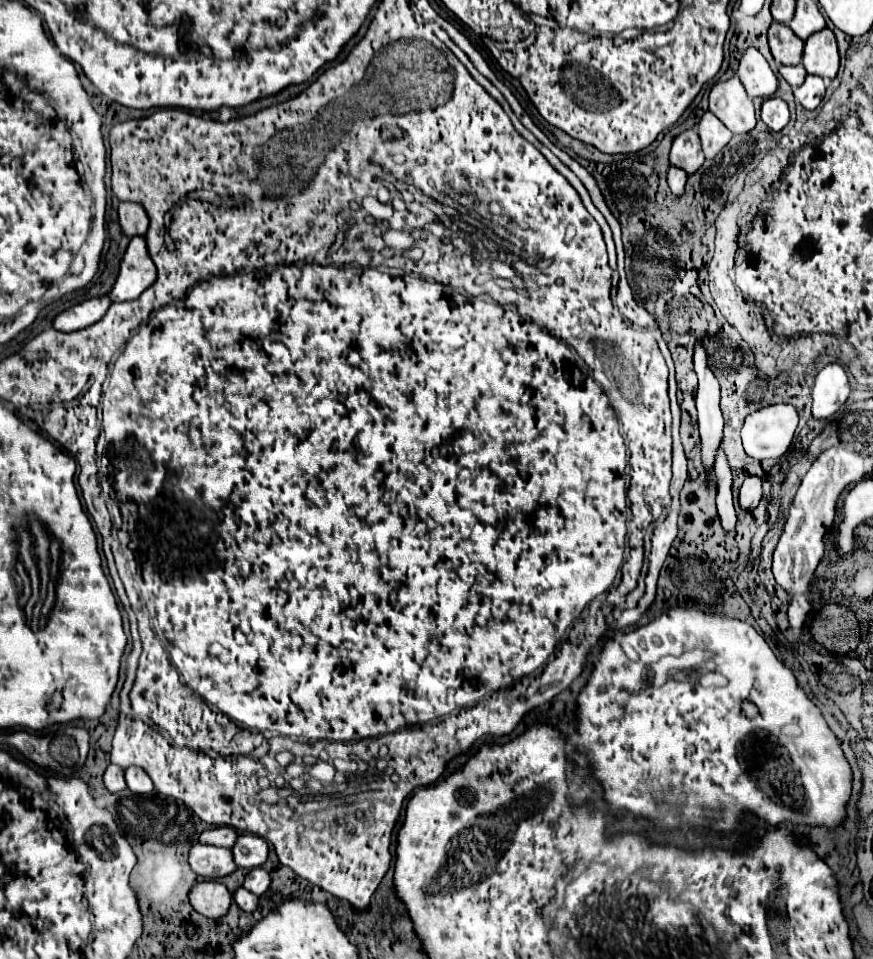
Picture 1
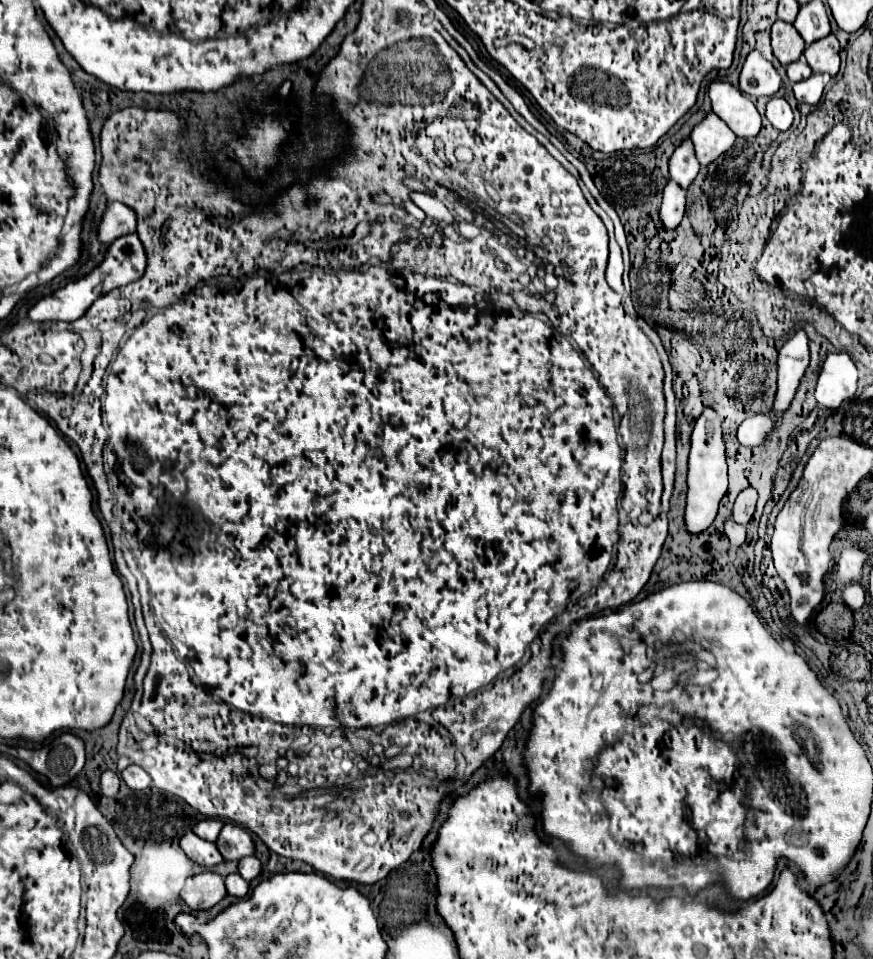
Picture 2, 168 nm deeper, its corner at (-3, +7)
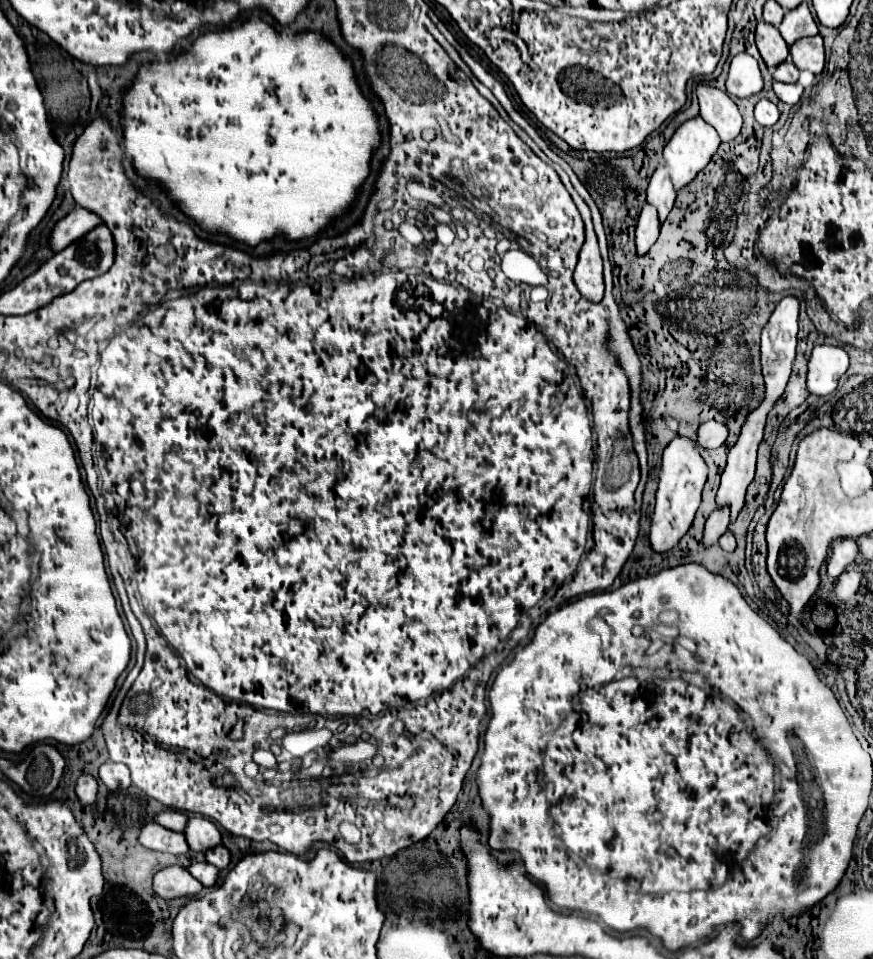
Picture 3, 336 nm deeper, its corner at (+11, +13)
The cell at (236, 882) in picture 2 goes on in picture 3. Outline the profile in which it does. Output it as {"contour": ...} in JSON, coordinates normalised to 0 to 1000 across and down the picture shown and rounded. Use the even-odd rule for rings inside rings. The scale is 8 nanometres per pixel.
{"contour":[[[234,898],[231,900],[218,900],[215,910],[220,914],[225,914],[234,925],[243,925],[247,921],[247,917],[250,917],[250,906],[245,902],[241,902],[241,900],[234,900]]]}

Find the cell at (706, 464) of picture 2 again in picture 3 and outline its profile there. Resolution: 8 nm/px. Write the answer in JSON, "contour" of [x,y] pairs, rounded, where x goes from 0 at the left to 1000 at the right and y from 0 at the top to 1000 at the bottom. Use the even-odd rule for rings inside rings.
{"contour":[[[788,456],[770,458],[758,474],[758,489],[756,489],[756,502],[754,502],[754,512],[751,512],[751,529],[749,529],[747,547],[745,547],[747,575],[763,577],[786,558],[802,529],[802,516],[804,516],[809,497],[811,497],[811,487],[802,470],[797,468],[797,464]]]}

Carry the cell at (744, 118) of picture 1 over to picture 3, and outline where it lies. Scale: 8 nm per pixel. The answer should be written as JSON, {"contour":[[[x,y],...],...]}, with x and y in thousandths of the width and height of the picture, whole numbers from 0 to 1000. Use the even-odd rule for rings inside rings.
{"contour":[[[809,87],[800,89],[797,97],[802,105],[802,122],[822,137],[827,147],[838,147],[850,132],[850,120],[843,107],[829,95]]]}

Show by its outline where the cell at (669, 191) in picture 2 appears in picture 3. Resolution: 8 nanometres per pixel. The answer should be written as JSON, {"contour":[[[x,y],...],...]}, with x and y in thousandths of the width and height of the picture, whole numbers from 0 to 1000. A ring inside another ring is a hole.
{"contour":[[[738,214],[733,226],[731,226],[731,237],[729,237],[729,266],[735,268],[742,264],[742,260],[749,255],[756,243],[756,230],[751,224],[751,218],[745,214]]]}

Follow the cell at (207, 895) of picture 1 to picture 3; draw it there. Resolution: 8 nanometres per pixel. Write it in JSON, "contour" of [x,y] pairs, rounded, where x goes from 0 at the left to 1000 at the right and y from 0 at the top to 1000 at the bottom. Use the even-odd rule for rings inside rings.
{"contour":[[[195,902],[183,906],[176,912],[176,931],[186,937],[202,937],[202,935],[222,935],[231,931],[231,921],[213,910],[206,902]]]}

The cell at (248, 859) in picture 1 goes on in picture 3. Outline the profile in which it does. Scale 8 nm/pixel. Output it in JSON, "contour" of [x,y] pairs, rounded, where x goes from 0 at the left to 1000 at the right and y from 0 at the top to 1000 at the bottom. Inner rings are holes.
{"contour":[[[218,852],[211,862],[211,873],[220,887],[236,887],[254,879],[254,871],[250,862],[234,852]]]}

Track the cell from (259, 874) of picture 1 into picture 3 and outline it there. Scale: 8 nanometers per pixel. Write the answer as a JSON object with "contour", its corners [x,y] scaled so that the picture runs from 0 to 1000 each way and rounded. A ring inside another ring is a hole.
{"contour":[[[247,881],[247,883],[238,885],[234,892],[236,892],[236,898],[247,902],[250,906],[259,906],[261,900],[263,900],[263,889],[261,889],[261,885],[257,881]]]}

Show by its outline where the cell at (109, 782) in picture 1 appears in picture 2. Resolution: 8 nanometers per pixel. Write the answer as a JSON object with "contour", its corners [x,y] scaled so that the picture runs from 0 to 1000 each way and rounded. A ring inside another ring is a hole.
{"contour":[[[121,802],[121,804],[117,806],[117,812],[115,812],[117,829],[119,829],[119,831],[131,831],[131,829],[135,827],[135,821],[137,821],[137,810],[135,810],[131,804]]]}

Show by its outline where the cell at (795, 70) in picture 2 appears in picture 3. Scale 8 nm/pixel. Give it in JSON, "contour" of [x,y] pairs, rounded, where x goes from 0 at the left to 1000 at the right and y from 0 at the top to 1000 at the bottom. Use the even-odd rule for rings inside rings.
{"contour":[[[900,62],[896,68],[891,68],[887,72],[884,80],[893,87],[912,87],[914,84],[914,72],[907,68],[907,62]]]}

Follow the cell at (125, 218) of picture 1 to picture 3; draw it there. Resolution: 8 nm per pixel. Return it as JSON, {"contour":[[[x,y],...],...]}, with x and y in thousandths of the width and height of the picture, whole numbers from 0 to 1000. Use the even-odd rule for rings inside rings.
{"contour":[[[85,216],[76,226],[71,226],[55,249],[55,258],[66,264],[71,262],[76,255],[80,255],[82,251],[87,251],[89,247],[94,247],[94,243],[101,243],[103,239],[108,239],[108,235],[115,235],[117,230],[112,230],[112,226],[108,226],[108,222],[94,218],[94,216]]]}

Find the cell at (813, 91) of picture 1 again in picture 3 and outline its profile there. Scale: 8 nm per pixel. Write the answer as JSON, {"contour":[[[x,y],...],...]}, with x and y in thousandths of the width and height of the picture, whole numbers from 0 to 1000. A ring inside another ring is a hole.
{"contour":[[[887,84],[887,97],[889,101],[896,105],[896,107],[903,107],[903,109],[912,109],[919,101],[919,89],[912,87],[912,89],[898,89],[898,87],[891,87]]]}

